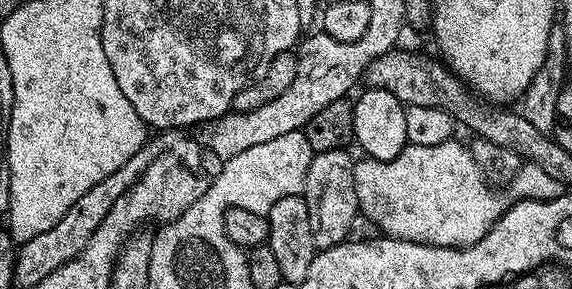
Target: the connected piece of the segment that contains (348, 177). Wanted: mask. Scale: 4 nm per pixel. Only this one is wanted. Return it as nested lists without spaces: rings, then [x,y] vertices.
[[[345,149],[316,152],[307,171],[303,194],[311,213],[311,229],[318,251],[346,242],[353,222],[359,219],[359,175],[355,170],[355,159],[353,163],[349,153]]]

